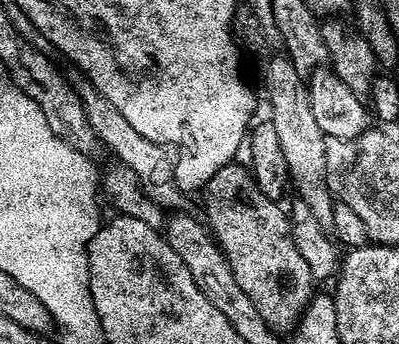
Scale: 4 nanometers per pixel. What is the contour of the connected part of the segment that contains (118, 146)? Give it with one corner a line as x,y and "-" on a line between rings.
80,80
75,83
76,94
79,96
82,104
84,105
84,115
86,120
90,124
90,128
95,132
99,145
104,146
113,154
115,161
119,165
130,168
131,171
138,176
140,182
140,189
143,190
152,202
155,203
157,207
162,208
162,206
176,206
172,208
180,208
186,198
185,191
181,190
176,184
176,179
174,177
174,162
170,157
169,151
163,146
154,144
154,140
146,140
146,136
142,136
139,132
134,132
134,128
130,128
130,124
126,124
126,116
122,116
122,112
118,112
118,108
114,108
114,104
110,104
110,100
106,100
102,97
98,91
94,88
94,84
87,80

